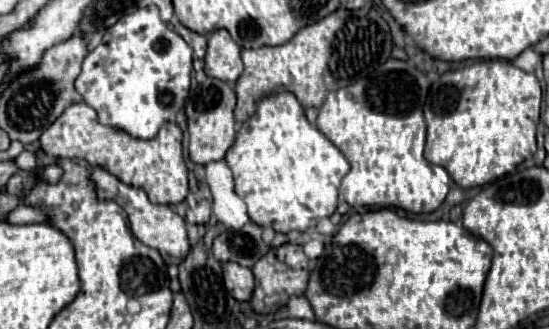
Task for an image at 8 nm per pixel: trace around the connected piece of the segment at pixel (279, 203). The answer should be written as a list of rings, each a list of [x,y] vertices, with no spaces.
[[[289,91],[267,95],[257,103],[255,115],[241,125],[225,161],[235,177],[235,193],[247,203],[251,221],[261,227],[271,227],[277,233],[307,231],[315,227],[319,219],[331,217],[337,211],[337,189],[341,179],[349,173],[349,163],[343,153],[317,127],[309,125],[303,107]]]

